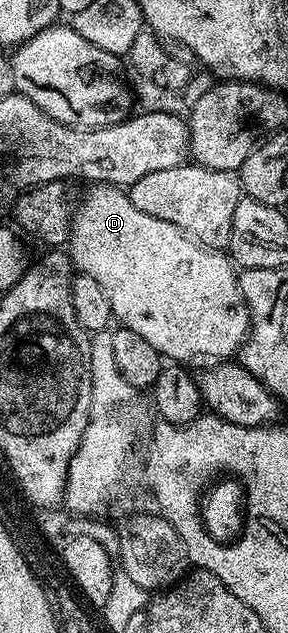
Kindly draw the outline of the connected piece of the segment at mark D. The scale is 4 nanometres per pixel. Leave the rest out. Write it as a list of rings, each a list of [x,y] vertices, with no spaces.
[[[93,183],[88,186],[85,198],[76,202],[73,211],[73,222],[69,228],[69,239],[67,252],[69,260],[73,262],[73,268],[77,273],[86,273],[103,287],[103,295],[107,295],[107,303],[111,303],[113,317],[116,318],[124,328],[135,331],[142,339],[147,339],[155,351],[161,353],[162,358],[173,363],[190,363],[196,357],[213,357],[209,359],[229,359],[238,352],[249,335],[249,309],[241,299],[241,288],[237,282],[239,273],[232,260],[220,249],[210,249],[199,241],[194,241],[188,233],[183,232],[179,227],[167,223],[167,219],[155,219],[155,215],[147,215],[147,211],[139,211],[135,203],[131,203],[128,192],[124,188],[107,185],[104,183]]]

